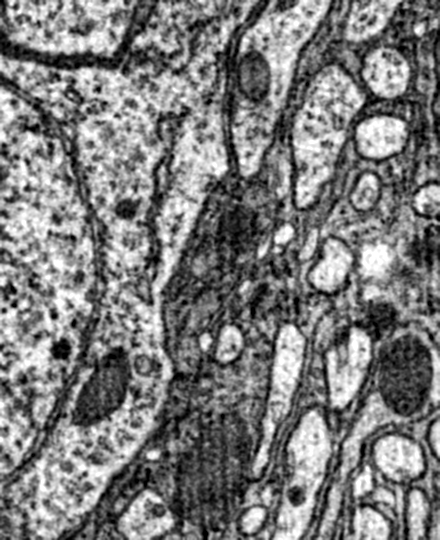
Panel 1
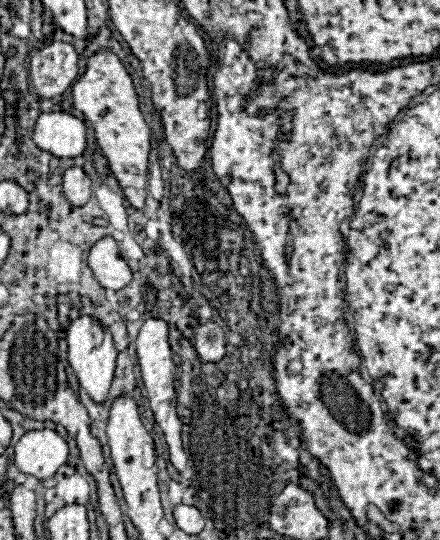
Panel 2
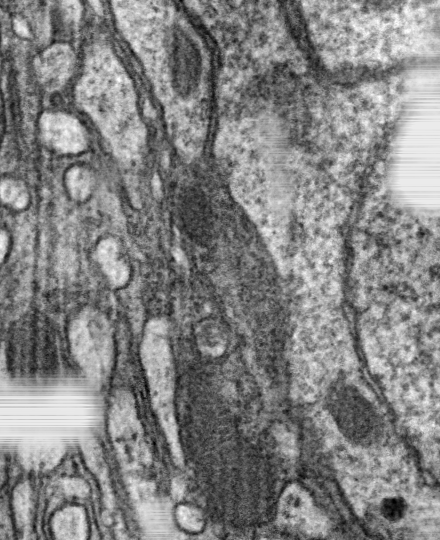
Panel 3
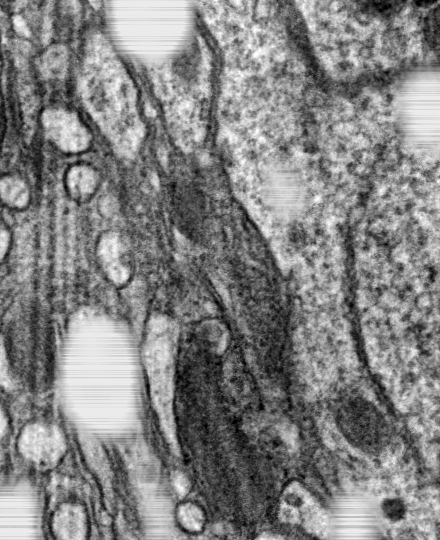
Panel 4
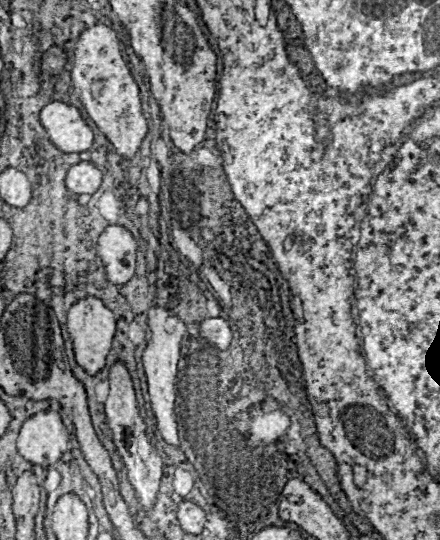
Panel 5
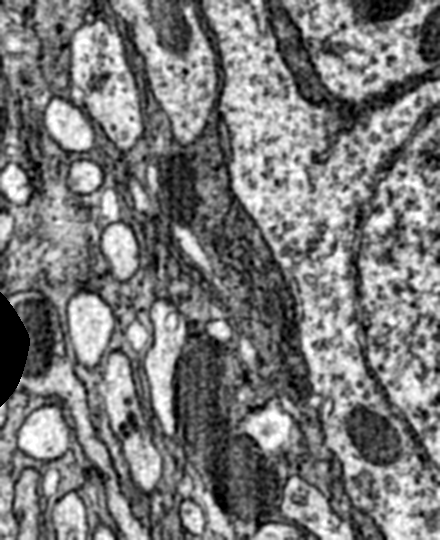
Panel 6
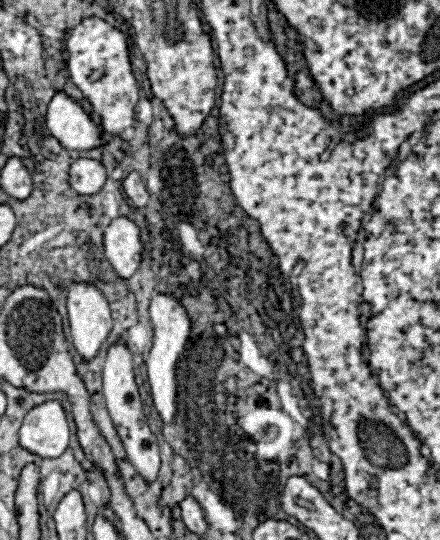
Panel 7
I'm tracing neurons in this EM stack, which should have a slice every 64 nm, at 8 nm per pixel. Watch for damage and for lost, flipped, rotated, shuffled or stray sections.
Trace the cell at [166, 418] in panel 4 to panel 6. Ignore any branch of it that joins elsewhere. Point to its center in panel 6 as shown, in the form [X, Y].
[171, 331]

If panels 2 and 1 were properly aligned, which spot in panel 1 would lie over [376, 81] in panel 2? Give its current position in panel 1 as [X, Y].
[63, 81]

